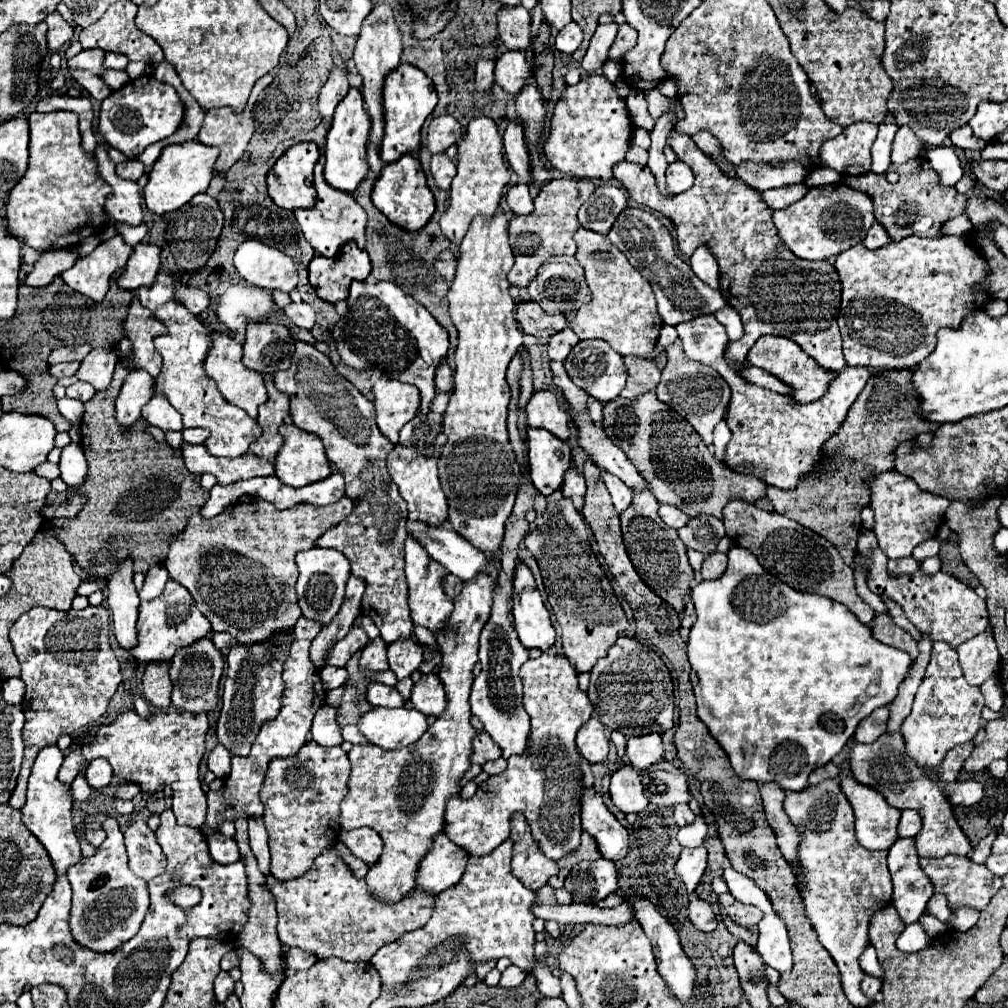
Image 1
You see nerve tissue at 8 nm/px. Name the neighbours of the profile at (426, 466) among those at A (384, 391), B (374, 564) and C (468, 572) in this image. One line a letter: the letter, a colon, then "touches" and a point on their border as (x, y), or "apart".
A: touches (403, 426)
B: touches (395, 483)
C: touches (427, 523)

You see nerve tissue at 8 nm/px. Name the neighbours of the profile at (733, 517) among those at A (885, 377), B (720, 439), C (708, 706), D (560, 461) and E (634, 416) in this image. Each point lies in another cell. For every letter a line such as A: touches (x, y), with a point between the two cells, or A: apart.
A: touches (818, 533)
B: apart
C: touches (795, 588)
D: apart
E: touches (732, 500)

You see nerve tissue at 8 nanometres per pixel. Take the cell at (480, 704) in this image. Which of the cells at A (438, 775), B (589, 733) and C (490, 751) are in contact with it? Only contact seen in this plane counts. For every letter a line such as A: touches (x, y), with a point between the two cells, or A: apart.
A: touches (486, 622)
B: apart
C: touches (494, 741)

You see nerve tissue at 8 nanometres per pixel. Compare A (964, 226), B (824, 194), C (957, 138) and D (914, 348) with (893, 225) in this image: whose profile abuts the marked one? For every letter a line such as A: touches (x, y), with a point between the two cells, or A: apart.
A: touches (949, 220)
B: touches (857, 190)
C: apart
D: touches (916, 236)

